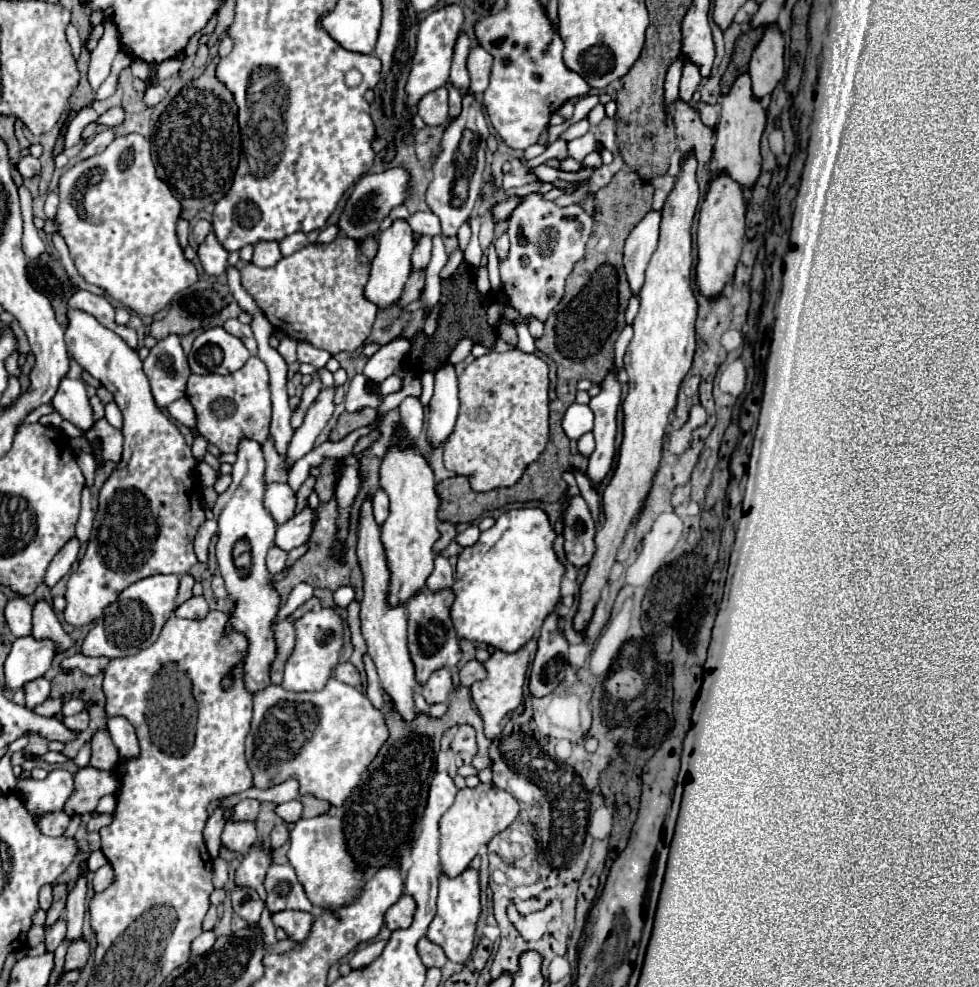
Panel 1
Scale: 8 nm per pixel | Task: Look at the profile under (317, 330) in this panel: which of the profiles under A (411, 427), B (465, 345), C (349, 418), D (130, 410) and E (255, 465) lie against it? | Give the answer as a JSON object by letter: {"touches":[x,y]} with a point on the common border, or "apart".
{"A":"apart","B":"apart","C":"apart","D":"apart","E":"apart"}

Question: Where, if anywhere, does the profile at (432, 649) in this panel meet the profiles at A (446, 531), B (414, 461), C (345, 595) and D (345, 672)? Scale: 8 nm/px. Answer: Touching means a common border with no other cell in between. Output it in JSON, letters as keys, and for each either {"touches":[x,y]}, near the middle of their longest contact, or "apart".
{"A":"apart","B":{"touches":[415,593]},"C":"apart","D":"apart"}

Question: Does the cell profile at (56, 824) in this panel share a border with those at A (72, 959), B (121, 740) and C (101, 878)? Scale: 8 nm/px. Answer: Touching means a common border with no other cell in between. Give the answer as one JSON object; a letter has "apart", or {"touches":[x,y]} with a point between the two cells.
{"A":"apart","B":"apart","C":"apart"}

